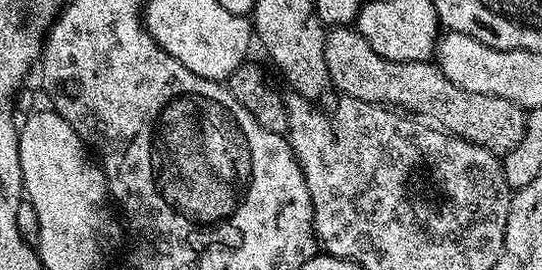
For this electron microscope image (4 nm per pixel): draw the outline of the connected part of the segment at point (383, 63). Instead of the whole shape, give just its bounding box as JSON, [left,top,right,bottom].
[324,26,526,157]

